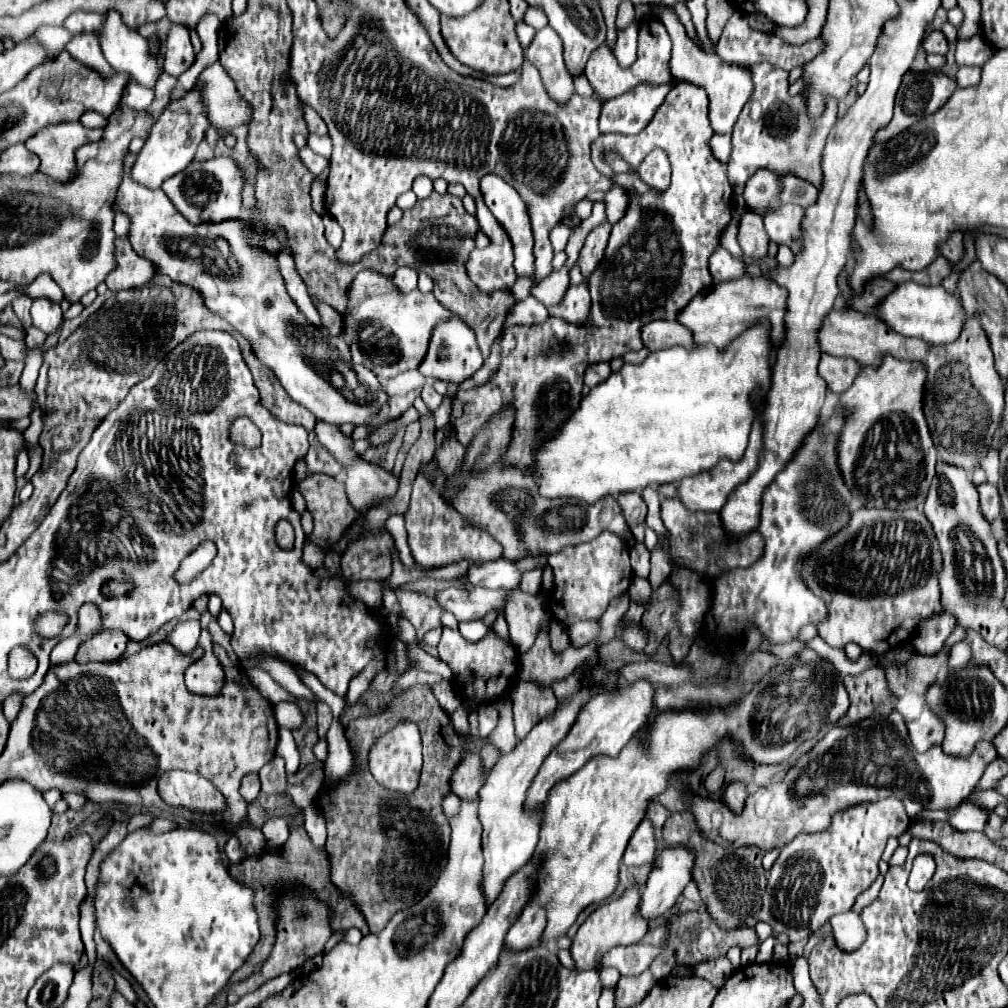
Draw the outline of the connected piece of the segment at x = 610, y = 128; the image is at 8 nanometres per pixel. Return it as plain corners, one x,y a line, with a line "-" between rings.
640,86
624,96
610,98
602,106
600,130
614,134
634,135
647,125
670,91
670,86

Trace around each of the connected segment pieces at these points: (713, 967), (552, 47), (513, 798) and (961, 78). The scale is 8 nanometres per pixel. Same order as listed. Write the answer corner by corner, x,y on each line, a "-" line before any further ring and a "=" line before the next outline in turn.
726,956
714,958
714,960
706,960
694,966
694,974
700,978
706,978
710,984
714,984
716,988
724,986
724,980
728,980
728,976
734,972
730,960
=
542,28
536,32
532,44
526,50
526,58
540,70
540,76
548,88
548,94
566,102
574,94
572,76
562,58
562,40
552,32
552,28
=
584,688
574,696
568,698
564,704
558,704
558,710
544,718
540,724
536,724
530,734
516,744
516,748
508,754
504,754
496,766
492,768
490,776
486,778
486,784
478,792
478,820
482,824
482,852
484,852
484,872
482,872
482,892
486,906
490,906
502,892
506,880
512,876
512,872
518,872
532,856
536,842
538,842
538,824
536,810
524,812
524,798
526,790
536,776
538,768
542,766
544,758
550,754
550,750
568,734
570,724
574,724
574,718
578,710
584,706
584,702
590,698
590,692
=
962,66
960,70
958,70
958,74
956,74
956,82
958,82
958,86
962,86
962,88
966,88
966,86
976,86
978,82
980,82
980,68
976,68
976,66

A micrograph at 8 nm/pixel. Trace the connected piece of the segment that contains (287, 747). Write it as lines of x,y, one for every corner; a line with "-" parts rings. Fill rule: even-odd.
288,730
280,732
280,740
278,740
275,754
284,758
288,774
296,774
298,772
298,768
300,768
300,754
296,750
293,735

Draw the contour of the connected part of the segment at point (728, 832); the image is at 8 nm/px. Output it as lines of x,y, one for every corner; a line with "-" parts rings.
682,782
678,786
680,786
680,796
684,798
688,810
696,818
696,826
702,838
712,840
724,848
740,848
744,844
752,844
762,850
784,848
798,832
820,832
822,828
828,828
832,824
832,816
836,814
834,804
828,800
826,794
820,792
820,794
798,796
796,790
792,790
788,784
758,788
758,792
754,792
748,798
748,804
744,806
742,814
728,812
728,806
724,802
714,800
710,796
700,796

